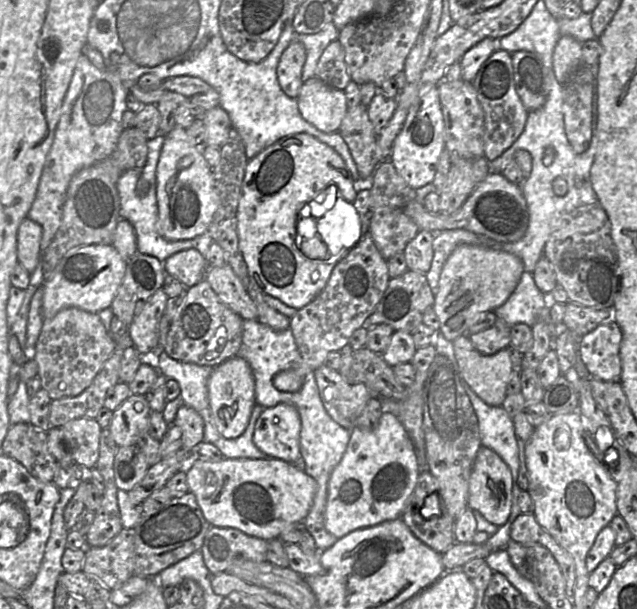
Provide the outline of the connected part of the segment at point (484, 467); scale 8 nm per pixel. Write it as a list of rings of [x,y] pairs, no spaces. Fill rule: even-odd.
[[[481,446],[477,452],[469,480],[467,508],[478,511],[490,523],[504,525],[512,507],[512,475],[508,465],[493,450]]]

